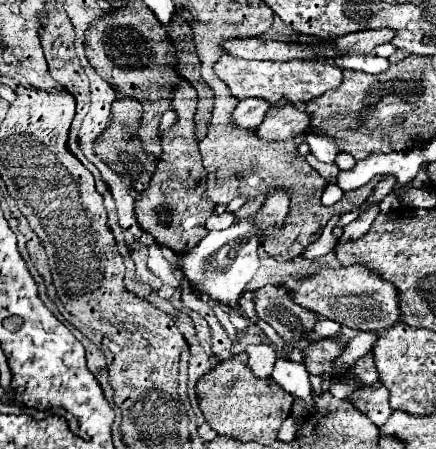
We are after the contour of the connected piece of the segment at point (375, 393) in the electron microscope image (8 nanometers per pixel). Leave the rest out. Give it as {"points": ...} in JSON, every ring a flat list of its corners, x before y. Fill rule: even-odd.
{"points":[[366,387,362,391,356,391,352,395,352,399,356,401,356,407,374,421,374,425,384,425,388,415,392,413,392,409,388,405,386,387]]}

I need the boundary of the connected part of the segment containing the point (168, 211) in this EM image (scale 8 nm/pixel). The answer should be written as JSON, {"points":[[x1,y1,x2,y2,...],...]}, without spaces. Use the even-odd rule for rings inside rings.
{"points":[[182,81,172,99,174,111,178,113,178,123,168,135,162,137,164,153,158,161,158,169,150,179,150,187,136,201,136,217,140,227,154,235,160,245,170,247,174,253,184,253,184,249,198,245,200,239,208,235,204,223,214,213,216,205,212,205,212,201,204,201,208,171,202,167,204,163,198,149,200,139,196,137,196,89,188,81]]}

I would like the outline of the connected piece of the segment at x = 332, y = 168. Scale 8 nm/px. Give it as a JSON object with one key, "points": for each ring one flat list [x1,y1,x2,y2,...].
{"points":[[312,155,312,167,330,183,338,183,338,175,340,175,340,167,336,167,336,163,332,165,324,165,320,161,316,161,316,157]]}

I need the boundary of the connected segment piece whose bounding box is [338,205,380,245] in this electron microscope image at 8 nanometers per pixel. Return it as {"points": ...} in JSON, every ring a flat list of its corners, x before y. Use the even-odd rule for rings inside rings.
{"points":[[372,205,368,211,364,211,358,219,354,219,342,233,342,237,338,239,338,245,342,243,350,243,350,241,356,241,360,237,364,237,364,233,368,233,374,217,380,213,380,207,378,205]]}

